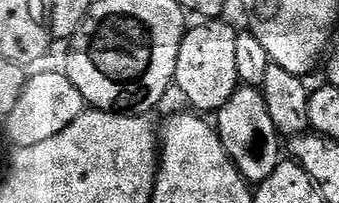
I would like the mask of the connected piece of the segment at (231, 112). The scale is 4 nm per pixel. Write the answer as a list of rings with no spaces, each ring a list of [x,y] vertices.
[[[241,86],[231,96],[231,100],[227,100],[227,104],[223,104],[223,108],[216,111],[215,118],[217,118],[215,129],[221,138],[223,148],[227,156],[231,156],[235,168],[239,168],[246,182],[259,184],[267,180],[267,176],[271,176],[271,172],[275,172],[277,165],[283,161],[283,138],[277,133],[275,122],[271,120],[271,112],[267,112],[267,100],[264,93],[256,86]]]

